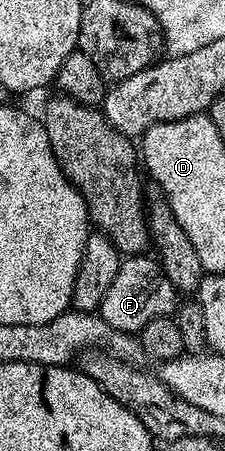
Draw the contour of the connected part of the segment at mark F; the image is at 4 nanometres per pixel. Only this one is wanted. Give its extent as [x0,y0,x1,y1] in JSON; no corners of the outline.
[98,256,178,336]

